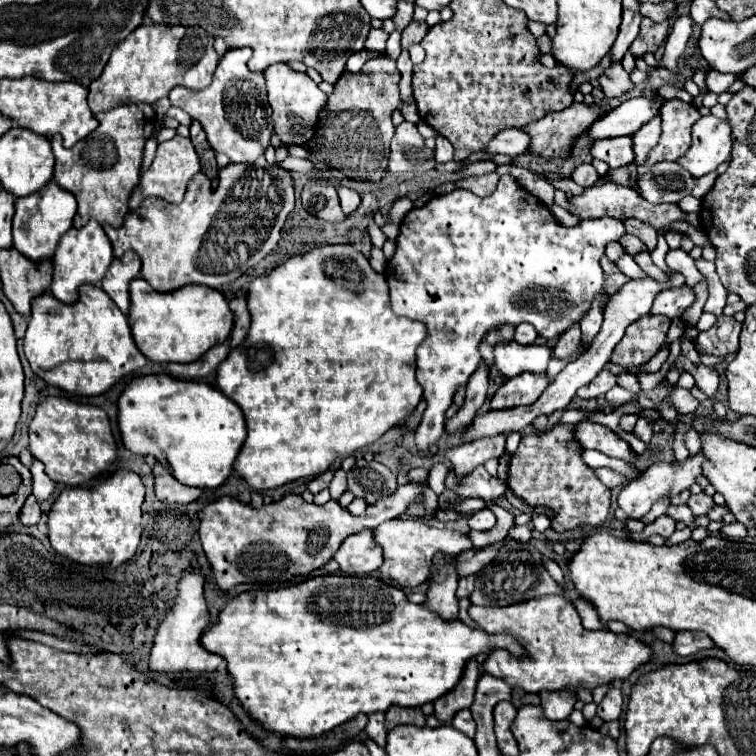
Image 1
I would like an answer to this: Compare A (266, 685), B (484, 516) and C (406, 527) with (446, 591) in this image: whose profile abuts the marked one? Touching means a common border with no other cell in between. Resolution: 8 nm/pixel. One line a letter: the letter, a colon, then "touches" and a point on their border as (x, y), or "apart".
A: touches (438, 615)
B: apart
C: touches (432, 559)

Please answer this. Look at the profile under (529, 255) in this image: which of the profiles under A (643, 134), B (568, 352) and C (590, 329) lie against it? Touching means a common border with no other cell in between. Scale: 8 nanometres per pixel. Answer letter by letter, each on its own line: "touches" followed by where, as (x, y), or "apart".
A: apart
B: touches (567, 330)
C: touches (590, 307)

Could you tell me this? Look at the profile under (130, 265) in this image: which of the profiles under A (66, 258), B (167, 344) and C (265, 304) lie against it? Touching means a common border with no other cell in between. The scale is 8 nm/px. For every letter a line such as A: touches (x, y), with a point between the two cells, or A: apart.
A: touches (106, 271)
B: touches (129, 294)
C: apart

